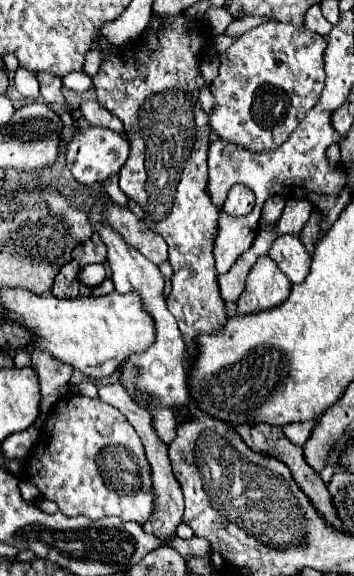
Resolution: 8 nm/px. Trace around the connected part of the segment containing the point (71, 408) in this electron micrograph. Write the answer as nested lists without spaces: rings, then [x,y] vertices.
[[[69,393],[57,401],[57,405],[53,407],[45,423],[45,433],[41,429],[35,451],[27,459],[29,479],[35,481],[43,497],[59,505],[61,513],[69,517],[85,515],[89,519],[115,515],[115,517],[121,517],[123,521],[137,521],[139,525],[145,525],[151,519],[155,509],[155,495],[153,495],[153,483],[151,483],[153,479],[149,469],[151,467],[145,457],[143,443],[133,431],[131,423],[123,419],[123,413],[111,407],[109,403],[79,395],[79,393]]]

